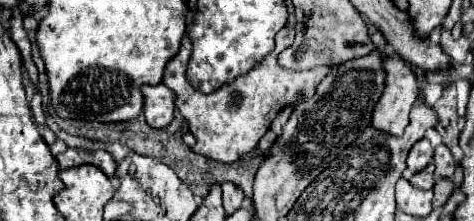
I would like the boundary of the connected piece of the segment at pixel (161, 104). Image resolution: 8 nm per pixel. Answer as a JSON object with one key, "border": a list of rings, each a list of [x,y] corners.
{"border":[[[143,86],[145,96],[145,118],[151,128],[165,128],[173,120],[175,112],[175,92],[171,92],[167,86]]]}

